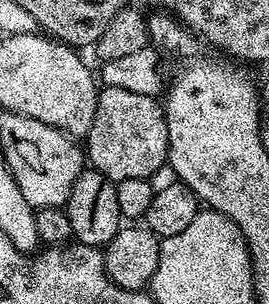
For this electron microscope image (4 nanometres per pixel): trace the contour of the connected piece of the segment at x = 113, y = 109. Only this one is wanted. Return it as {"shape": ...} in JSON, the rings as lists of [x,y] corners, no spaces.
{"shape":[[[104,87],[97,94],[94,125],[90,125],[90,133],[86,136],[86,159],[91,170],[102,173],[115,184],[130,177],[150,179],[151,175],[168,161],[168,130],[163,106],[151,95],[130,93],[130,89]]]}

